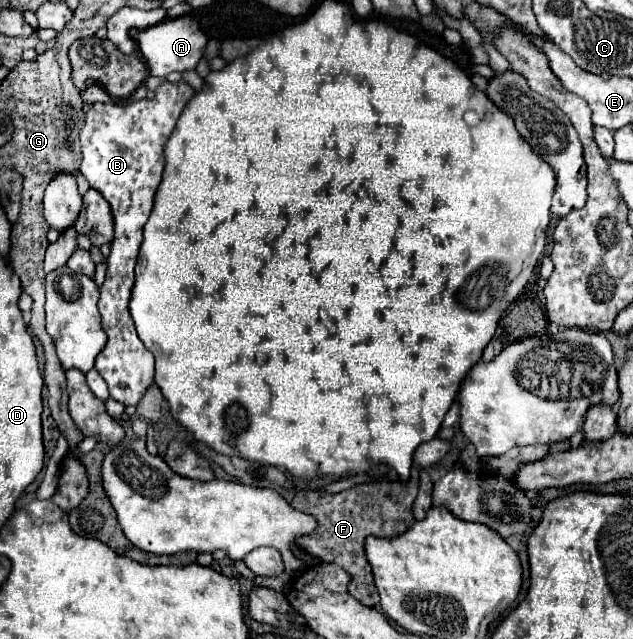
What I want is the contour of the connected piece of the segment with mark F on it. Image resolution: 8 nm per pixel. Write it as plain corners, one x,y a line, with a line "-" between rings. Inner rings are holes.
414,467
412,477
408,483
402,481
374,481
374,483
362,483
356,487
350,487
346,491
334,493
334,495
320,495
320,493
304,493
298,491
290,505
296,511
308,513
318,521
318,527
310,535
302,535
296,545
310,555
322,559
324,563
340,565
348,575
348,593
358,599
366,607
378,605
378,591
374,587
372,571
368,567
368,561
364,557
364,539
368,535
376,537
394,537
404,533
406,527
412,525
412,503
418,493
418,469

